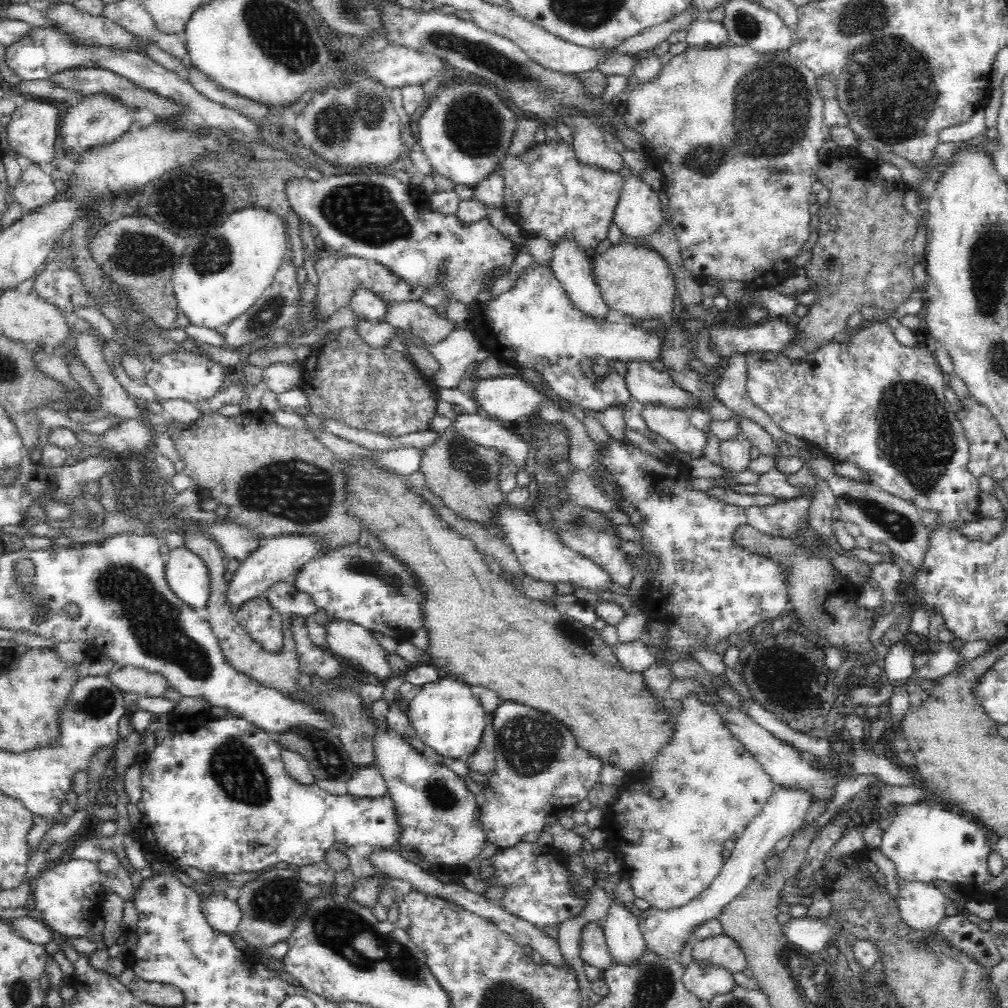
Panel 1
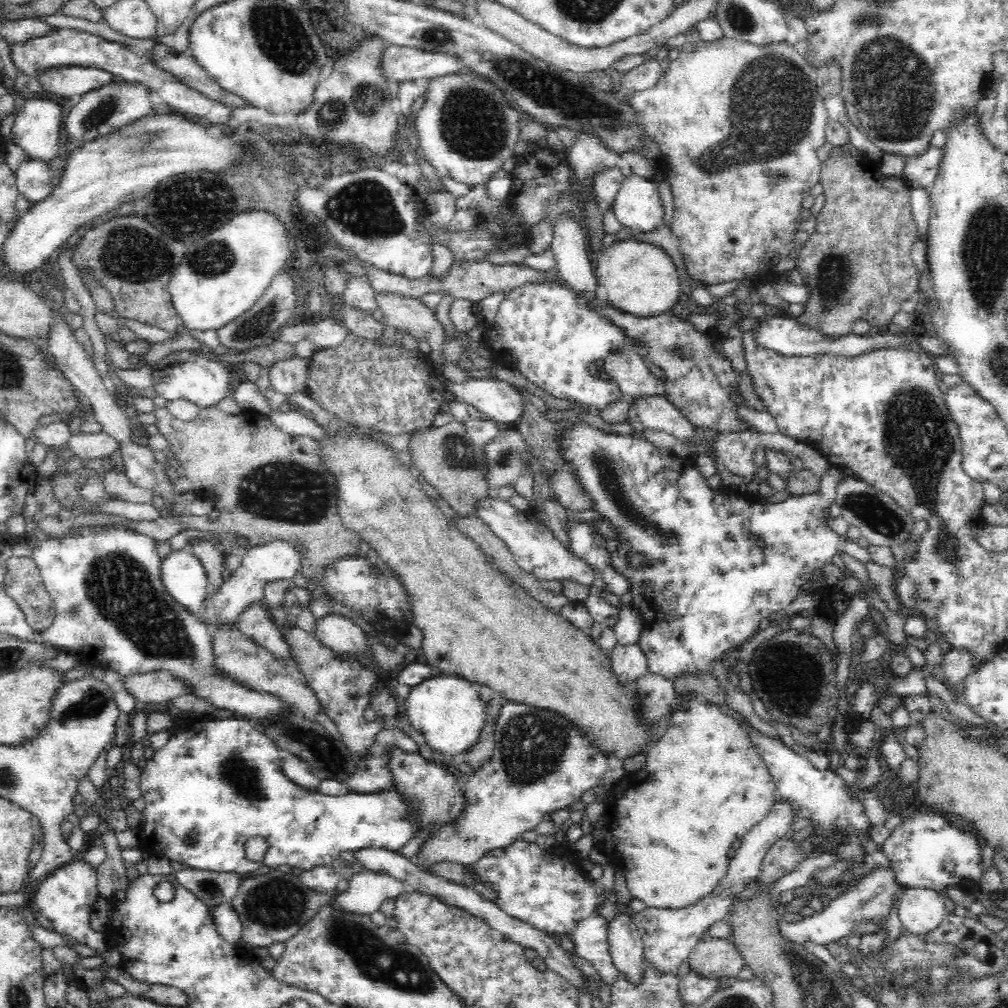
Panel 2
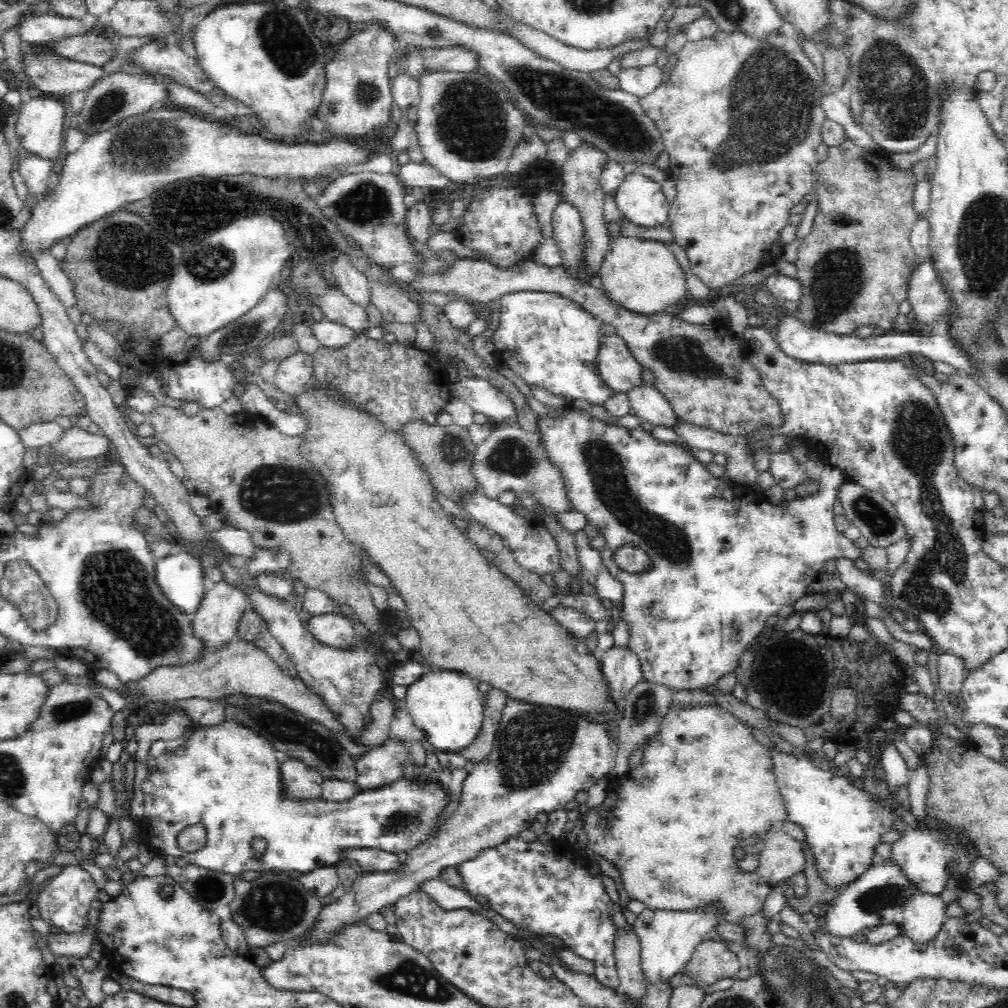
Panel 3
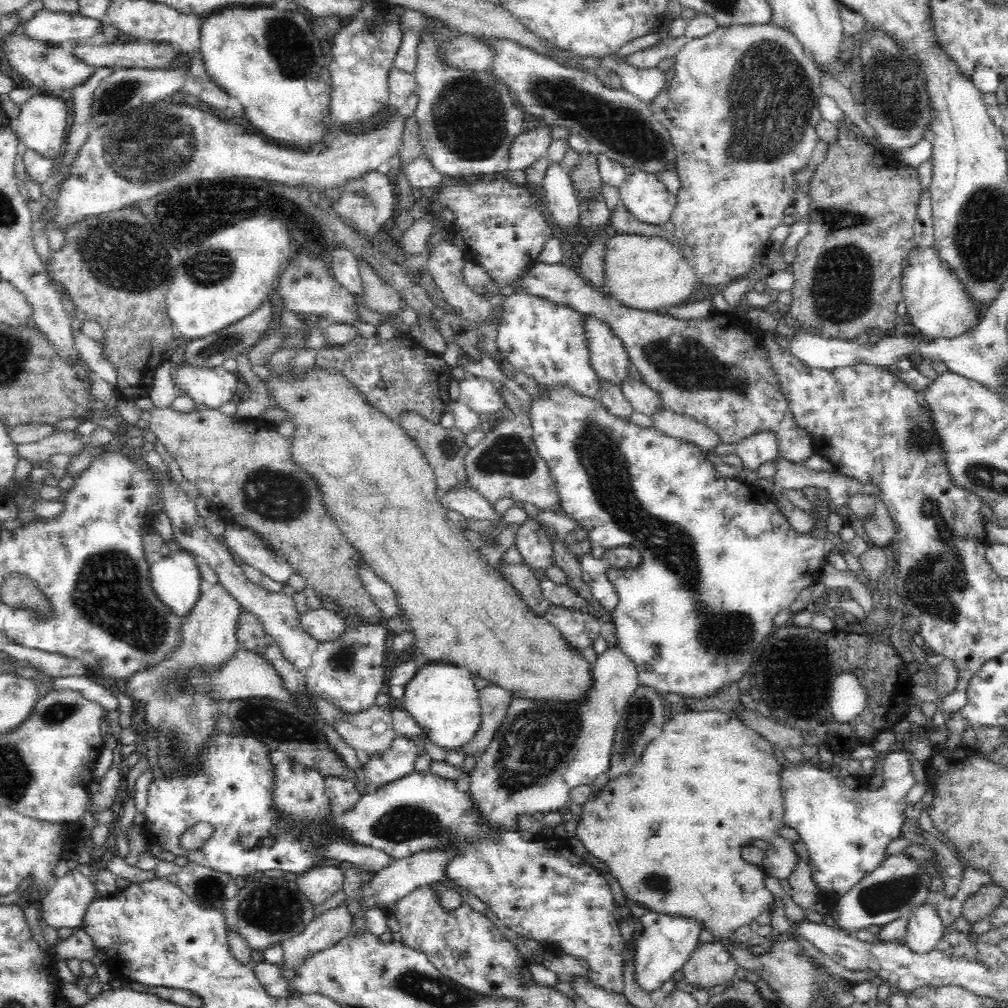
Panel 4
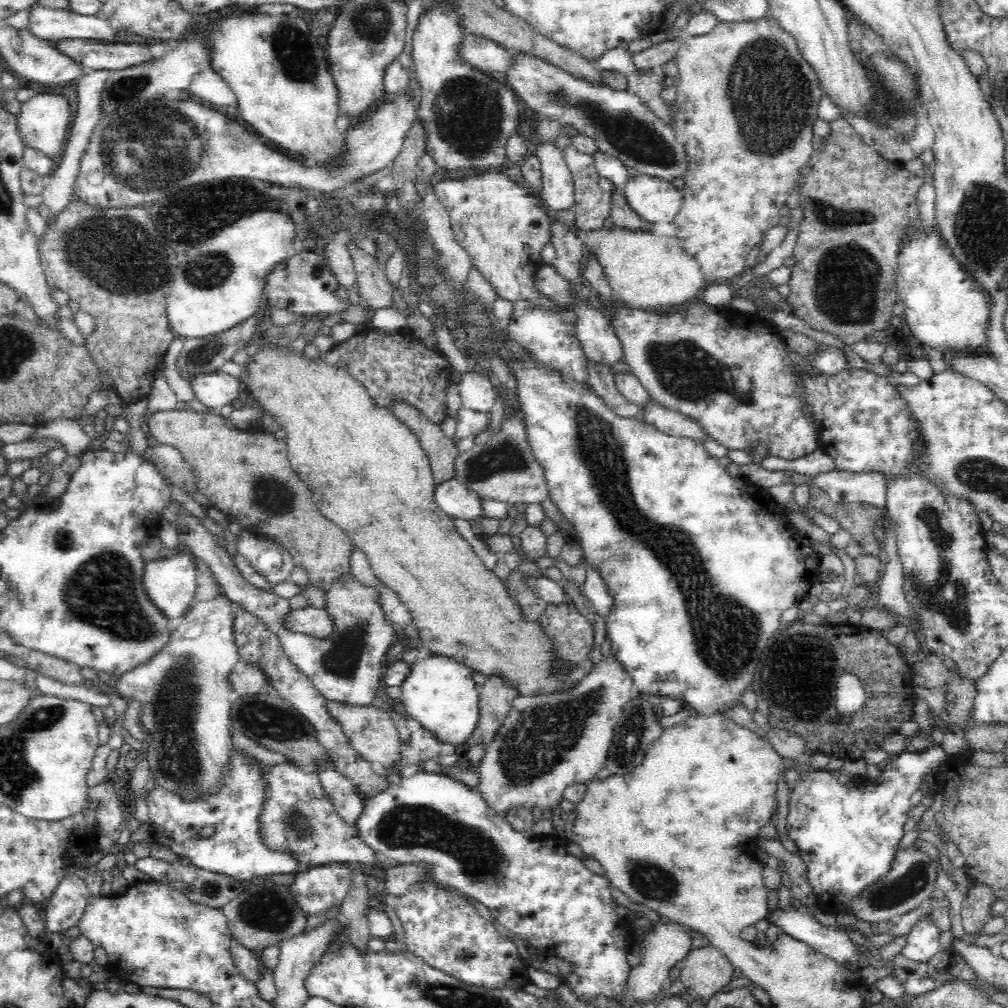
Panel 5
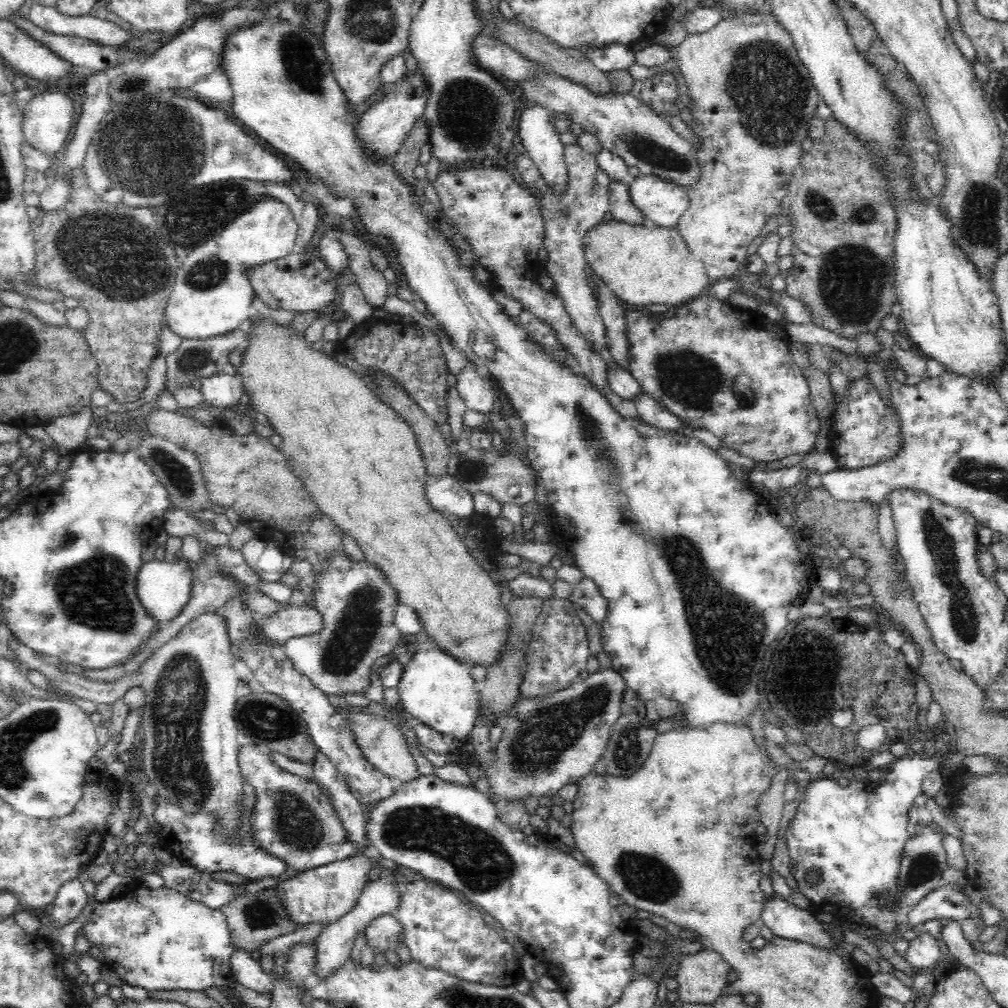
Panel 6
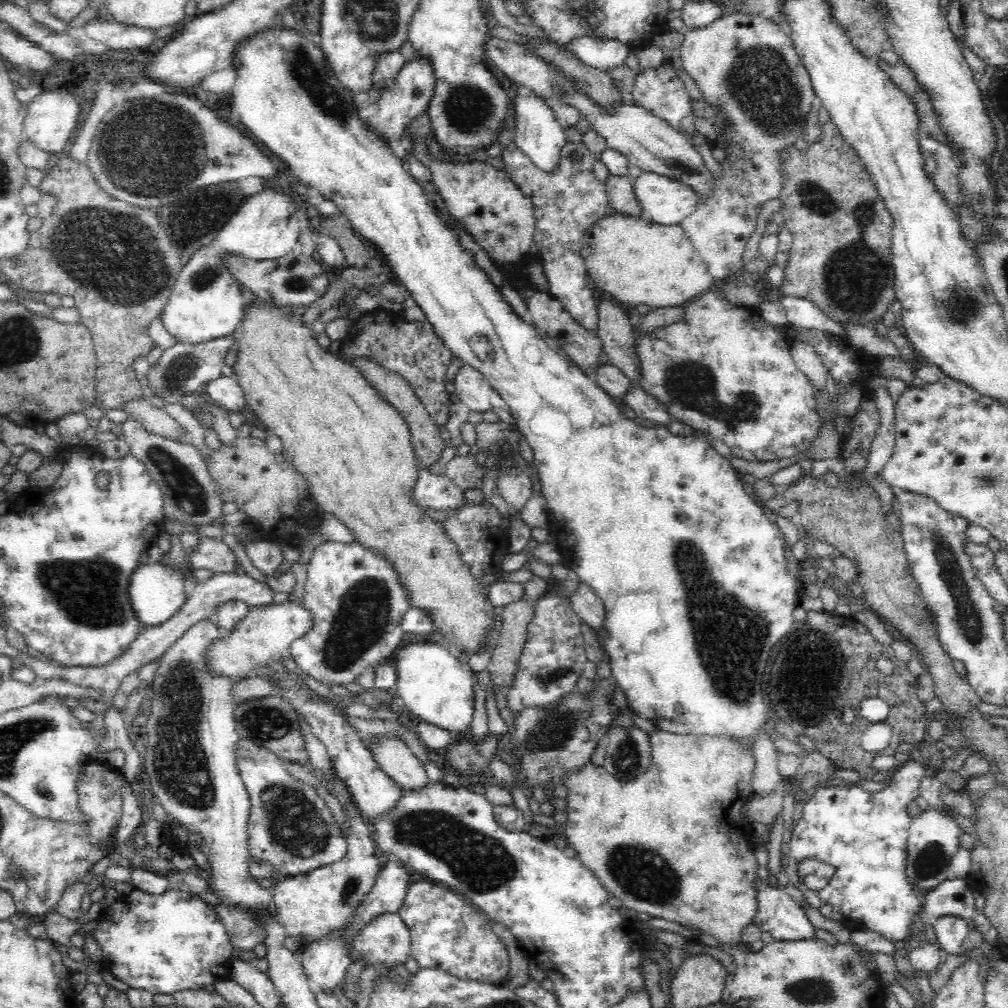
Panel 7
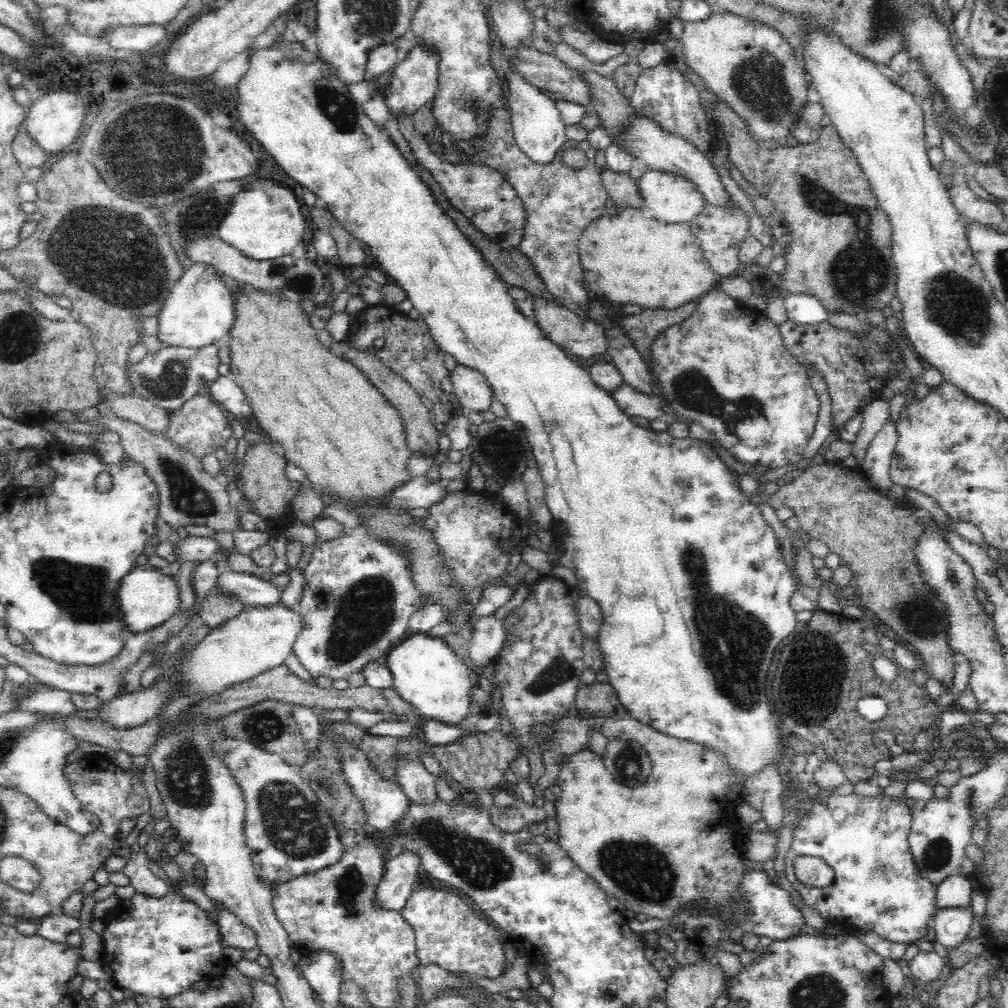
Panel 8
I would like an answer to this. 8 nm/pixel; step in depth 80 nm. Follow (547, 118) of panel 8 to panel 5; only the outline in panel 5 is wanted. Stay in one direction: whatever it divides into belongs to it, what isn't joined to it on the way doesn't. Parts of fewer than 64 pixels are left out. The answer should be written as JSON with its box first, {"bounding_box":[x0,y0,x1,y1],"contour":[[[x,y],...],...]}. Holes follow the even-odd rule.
{"bounding_box":[535,142,574,214],"contour":[[[548,142],[538,146],[535,156],[540,159],[541,195],[546,206],[558,214],[574,210],[574,177],[563,161],[562,150]]]}

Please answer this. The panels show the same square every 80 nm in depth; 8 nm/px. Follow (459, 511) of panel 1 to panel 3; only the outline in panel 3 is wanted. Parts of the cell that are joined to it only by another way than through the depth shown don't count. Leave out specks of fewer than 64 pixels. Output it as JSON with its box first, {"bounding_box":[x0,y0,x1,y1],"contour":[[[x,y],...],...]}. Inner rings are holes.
{"bounding_box":[401,420,480,508],"contour":[[[414,420],[404,426],[401,437],[410,451],[414,453],[420,468],[427,472],[434,490],[452,500],[456,506],[462,508],[462,498],[480,489],[480,483],[476,481],[473,473],[477,446],[471,441],[466,427],[454,422],[447,427],[437,424],[430,426]]]}

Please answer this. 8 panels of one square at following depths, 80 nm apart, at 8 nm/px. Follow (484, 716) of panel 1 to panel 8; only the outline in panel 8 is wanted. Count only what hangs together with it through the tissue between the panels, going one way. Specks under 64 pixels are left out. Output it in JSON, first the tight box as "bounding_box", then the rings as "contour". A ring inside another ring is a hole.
{"bounding_box":[383,633,473,724],"contour":[[[415,633],[398,648],[388,652],[383,661],[389,665],[393,687],[400,698],[411,704],[418,714],[442,724],[462,724],[469,717],[473,684],[468,667],[440,637]]]}

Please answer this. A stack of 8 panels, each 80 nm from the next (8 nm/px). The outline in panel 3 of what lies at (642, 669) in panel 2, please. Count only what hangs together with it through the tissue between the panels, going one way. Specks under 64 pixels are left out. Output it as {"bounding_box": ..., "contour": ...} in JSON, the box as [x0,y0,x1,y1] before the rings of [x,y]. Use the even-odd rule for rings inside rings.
{"bounding_box":[600,646,643,702],"contour":[[[630,646],[612,647],[600,656],[602,671],[610,683],[610,693],[620,702],[626,698],[633,686],[643,679],[642,661]]]}

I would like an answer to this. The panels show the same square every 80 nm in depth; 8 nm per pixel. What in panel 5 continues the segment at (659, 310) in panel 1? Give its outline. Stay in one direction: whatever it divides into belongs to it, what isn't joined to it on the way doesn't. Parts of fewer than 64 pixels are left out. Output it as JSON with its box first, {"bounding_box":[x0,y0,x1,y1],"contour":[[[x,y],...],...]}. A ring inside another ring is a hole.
{"bounding_box":[580,226,706,311],"contour":[[[613,226],[584,231],[580,238],[589,252],[598,257],[614,299],[633,309],[654,311],[658,306],[681,308],[695,301],[697,292],[706,283],[699,264],[684,252],[675,236],[622,230]]]}

